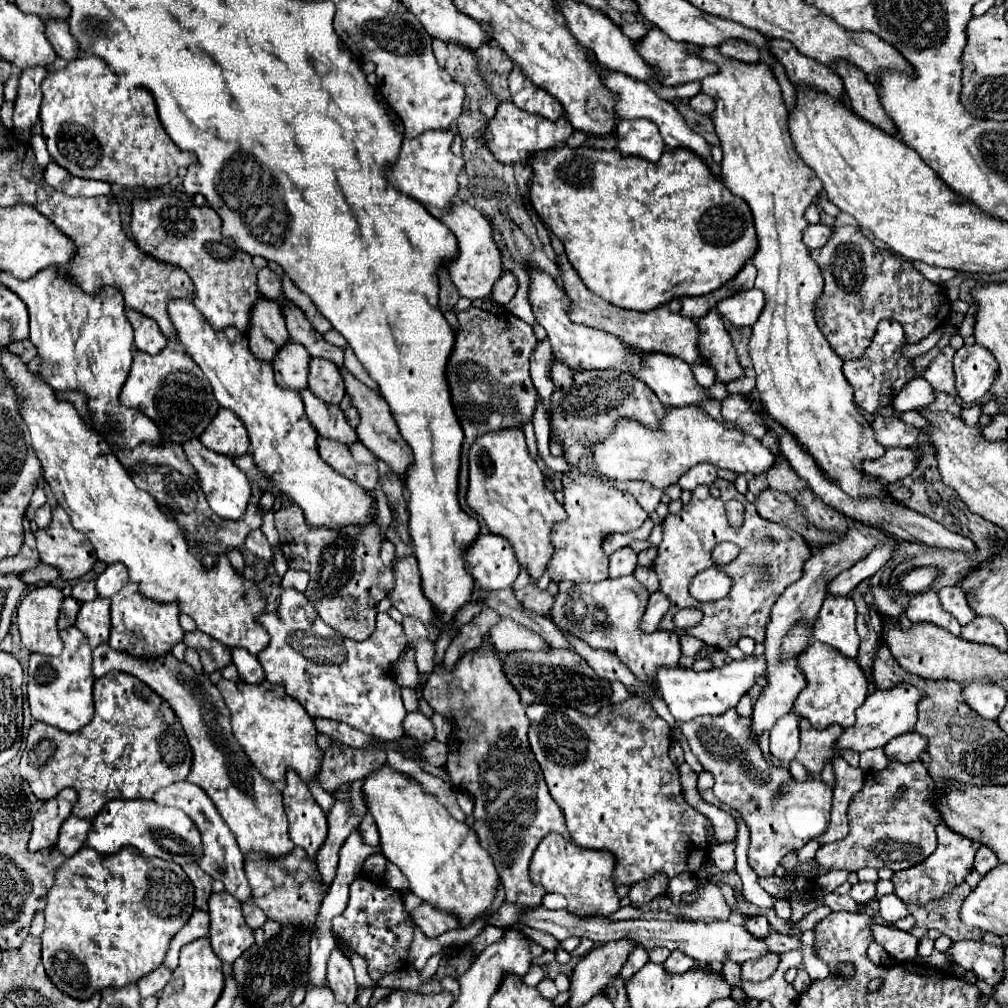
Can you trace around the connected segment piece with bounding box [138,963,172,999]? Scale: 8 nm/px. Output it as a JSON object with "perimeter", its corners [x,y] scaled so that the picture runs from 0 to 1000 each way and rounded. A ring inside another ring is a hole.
{"perimeter":[[[161,955],[157,961],[153,961],[151,965],[147,965],[145,969],[141,969],[141,971],[137,973],[139,987],[145,991],[145,989],[149,989],[149,987],[159,985],[169,971],[171,971],[171,961]]]}

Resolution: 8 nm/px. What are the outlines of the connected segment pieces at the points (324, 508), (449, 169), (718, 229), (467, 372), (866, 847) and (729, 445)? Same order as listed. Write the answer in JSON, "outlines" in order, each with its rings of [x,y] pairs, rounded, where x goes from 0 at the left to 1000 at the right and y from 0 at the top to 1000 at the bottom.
{"outlines":[[[[167,297],[167,313],[177,330],[177,338],[183,342],[185,350],[202,368],[208,382],[212,384],[214,398],[220,404],[232,408],[242,418],[254,461],[270,473],[276,489],[280,489],[302,507],[306,521],[341,525],[345,519],[367,519],[373,509],[367,489],[325,463],[315,453],[313,445],[315,430],[319,434],[335,436],[341,441],[349,441],[355,436],[351,426],[343,420],[339,406],[335,402],[317,398],[308,386],[300,388],[300,396],[298,390],[278,386],[278,382],[274,382],[272,378],[270,362],[258,358],[256,354],[250,354],[242,330],[238,330],[236,326],[212,328],[200,314],[200,311],[192,305],[192,301],[185,297]]],[[[427,128],[425,132],[419,132],[409,140],[401,138],[393,162],[385,168],[387,184],[417,199],[431,215],[437,215],[438,211],[446,209],[446,203],[452,197],[454,189],[452,176],[460,166],[460,158],[452,156],[446,150],[448,140],[450,132],[446,128]]],[[[554,146],[554,148],[544,148],[540,152],[534,152],[526,160],[526,164],[530,168],[530,176],[526,178],[526,201],[530,209],[542,221],[542,225],[550,229],[550,233],[560,241],[562,253],[567,265],[571,267],[571,271],[575,273],[575,277],[579,279],[579,283],[593,295],[617,307],[645,309],[667,299],[667,295],[706,291],[718,281],[722,281],[738,265],[738,261],[746,257],[746,251],[750,251],[750,225],[746,221],[746,209],[742,207],[742,201],[726,193],[716,180],[710,180],[710,176],[702,172],[702,166],[698,164],[698,160],[694,160],[690,152],[683,152],[683,148],[661,148],[657,156],[651,162],[647,162],[647,160],[639,160],[637,156],[617,156],[611,148],[595,150],[585,146],[573,146],[573,148]]],[[[474,305],[454,309],[452,314],[454,328],[450,330],[448,354],[442,360],[442,378],[462,438],[484,428],[518,424],[528,416],[532,402],[532,386],[524,368],[524,356],[532,342],[528,324],[508,311],[488,313]]],[[[883,755],[879,763],[859,767],[857,781],[841,799],[839,809],[843,826],[839,832],[819,836],[810,844],[813,862],[817,866],[825,862],[851,864],[855,860],[881,860],[885,864],[895,864],[915,856],[929,842],[927,822],[933,816],[933,807],[923,795],[927,781],[929,779],[915,755],[901,759]]],[[[690,402],[665,406],[657,418],[657,426],[653,428],[647,428],[629,416],[615,416],[611,428],[595,441],[589,441],[587,447],[591,465],[599,475],[637,475],[653,485],[673,479],[673,475],[690,459],[706,459],[714,465],[724,465],[744,473],[760,469],[770,459],[770,451],[758,443],[754,436],[722,426]]]]}

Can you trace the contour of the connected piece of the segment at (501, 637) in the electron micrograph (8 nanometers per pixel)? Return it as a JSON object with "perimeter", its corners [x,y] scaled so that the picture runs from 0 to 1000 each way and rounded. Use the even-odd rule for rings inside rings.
{"perimeter":[[[498,612],[498,616],[488,622],[488,636],[492,638],[492,644],[496,648],[518,646],[518,644],[536,646],[536,644],[542,644],[544,640],[534,628],[510,618],[504,612]]]}

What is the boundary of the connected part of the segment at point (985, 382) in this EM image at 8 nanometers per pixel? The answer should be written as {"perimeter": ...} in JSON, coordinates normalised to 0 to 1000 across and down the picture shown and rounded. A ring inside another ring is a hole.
{"perimeter":[[[956,342],[946,352],[948,390],[960,402],[972,398],[980,390],[988,370],[988,356],[974,342]]]}

